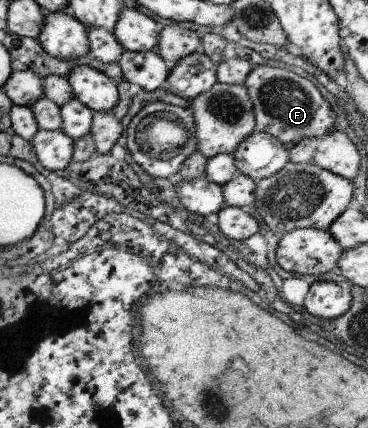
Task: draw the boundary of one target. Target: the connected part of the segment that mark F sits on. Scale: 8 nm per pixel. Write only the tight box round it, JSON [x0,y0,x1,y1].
[243,65,336,147]

